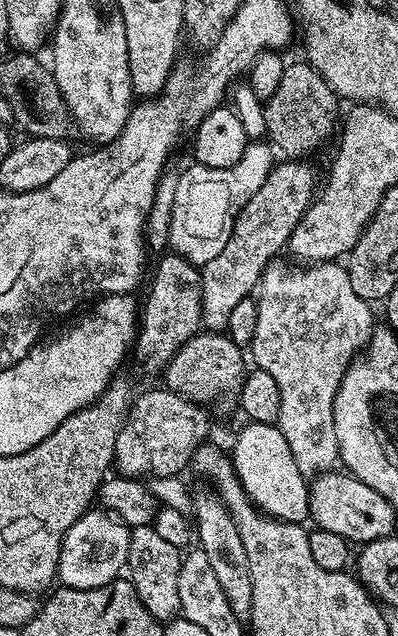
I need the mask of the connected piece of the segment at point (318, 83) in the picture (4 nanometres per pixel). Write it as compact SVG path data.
M299 60L293 65L292 62L285 64L278 91L274 91L274 95L264 102L264 117L268 121L267 140L279 152L281 149L283 156L288 159L307 158L307 153L326 144L331 139L332 132L333 137L337 132L338 118L341 116L342 101L336 96L330 83L326 83L326 79L322 79L322 75L318 75L318 71L307 60Z

